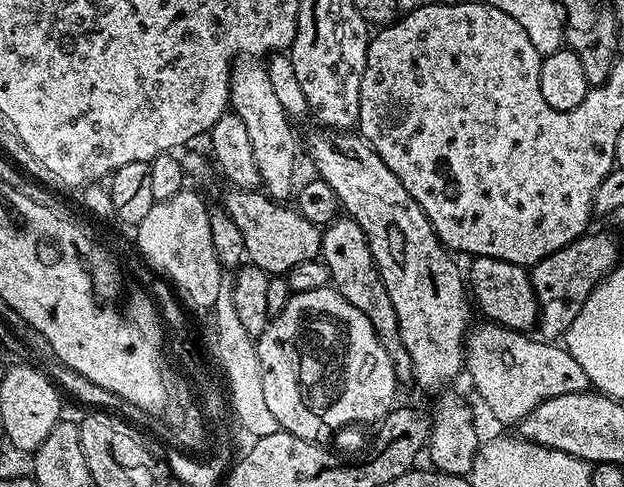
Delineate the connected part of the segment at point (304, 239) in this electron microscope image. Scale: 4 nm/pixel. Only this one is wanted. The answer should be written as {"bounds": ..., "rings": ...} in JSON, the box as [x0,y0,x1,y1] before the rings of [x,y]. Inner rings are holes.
{"bounds":[224,190,322,276],"rings":[[[227,190],[224,209],[232,221],[236,221],[236,229],[244,236],[246,259],[253,266],[264,269],[266,274],[285,276],[287,271],[300,261],[312,261],[322,254],[322,231],[312,221],[305,219],[293,206],[281,205],[267,197],[261,190],[240,191]]]}

